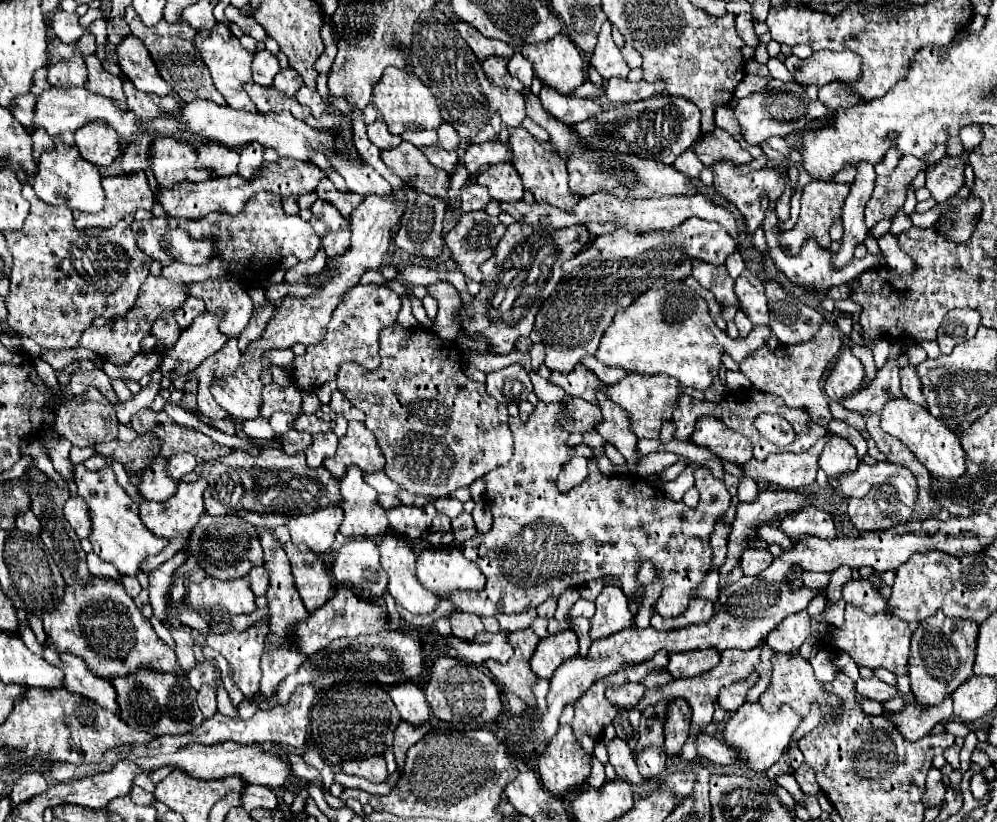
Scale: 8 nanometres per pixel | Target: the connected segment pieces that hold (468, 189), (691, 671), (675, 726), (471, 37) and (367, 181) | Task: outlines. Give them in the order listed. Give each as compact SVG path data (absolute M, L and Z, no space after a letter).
M470 183L462 189L462 195L460 195L460 209L464 213L470 213L470 211L482 211L486 207L486 203L490 201L490 195L484 187L476 185L476 183Z
M702 649L702 651L686 651L686 653L672 653L666 671L674 679L696 677L720 663L720 653L716 649Z
M684 699L670 701L664 717L664 751L668 751L668 755L678 755L682 745L686 743L690 731L690 717L692 709Z
M458 21L456 29L460 31L462 39L470 45L470 49L474 51L474 55L484 61L488 57L502 57L502 59L510 59L514 55L514 49L510 45L504 45L502 41L488 41L488 37L484 37L478 29L472 29L472 25Z
M328 157L330 163L334 165L334 169L346 179L346 185L350 191L360 193L360 195L390 195L392 193L392 185L382 179L368 163L364 165L364 169L350 169L350 165L344 165L344 161L340 161L340 157Z

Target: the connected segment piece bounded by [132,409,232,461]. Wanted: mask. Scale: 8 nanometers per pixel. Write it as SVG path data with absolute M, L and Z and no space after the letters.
M140 409L138 413L132 415L132 427L138 435L152 432L156 439L160 441L160 457L170 457L172 453L190 453L198 461L204 459L214 459L220 455L230 455L232 449L218 445L212 441L208 435L198 433L192 427L184 427L174 423L164 412L154 412L152 409Z

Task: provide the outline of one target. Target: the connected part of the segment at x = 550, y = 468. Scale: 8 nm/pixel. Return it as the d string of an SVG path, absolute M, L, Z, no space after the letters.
M538 403L528 423L512 417L508 419L508 427L514 437L514 455L508 465L502 465L500 469L490 471L482 477L486 483L486 505L492 505L490 511L494 517L494 525L486 535L476 535L462 544L463 555L476 563L488 581L484 589L458 591L440 597L452 603L452 611L448 611L448 617L450 613L472 613L482 617L526 611L528 607L544 603L550 595L560 597L560 593L572 585L564 581L568 569L596 569L598 577L616 575L624 585L624 593L628 597L638 595L642 601L644 585L636 581L636 573L640 569L640 563L646 559L654 561L654 567L662 571L664 579L664 591L654 603L654 609L664 617L676 617L684 613L688 603L694 599L692 589L704 581L710 569L712 551L708 549L708 537L716 521L730 507L732 495L726 491L724 481L716 479L706 467L696 468L693 472L695 486L701 487L698 487L700 501L694 509L684 503L670 501L658 487L636 475L614 475L612 479L608 479L608 491L596 491L596 495L566 497L556 487L558 473L562 471L562 465L568 457L568 447L564 443L568 439L568 433L560 429L560 425L556 425L556 413L560 413L560 409L560 403Z

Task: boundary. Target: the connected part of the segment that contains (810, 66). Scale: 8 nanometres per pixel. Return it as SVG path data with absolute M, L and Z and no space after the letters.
M820 51L812 53L808 59L800 59L796 55L786 57L786 67L792 73L794 81L800 85L826 85L832 79L852 83L860 77L860 57L852 51Z

